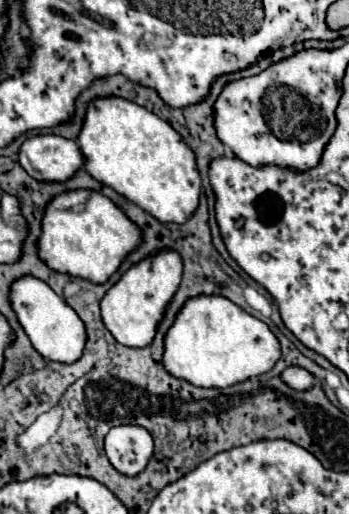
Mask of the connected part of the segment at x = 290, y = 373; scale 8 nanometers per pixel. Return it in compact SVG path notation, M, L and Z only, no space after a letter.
M296 366L286 368L286 370L282 372L282 380L284 380L288 386L292 386L294 390L308 390L308 388L312 388L312 384L314 384L314 376L312 376L310 372L306 372L304 368L296 368Z

